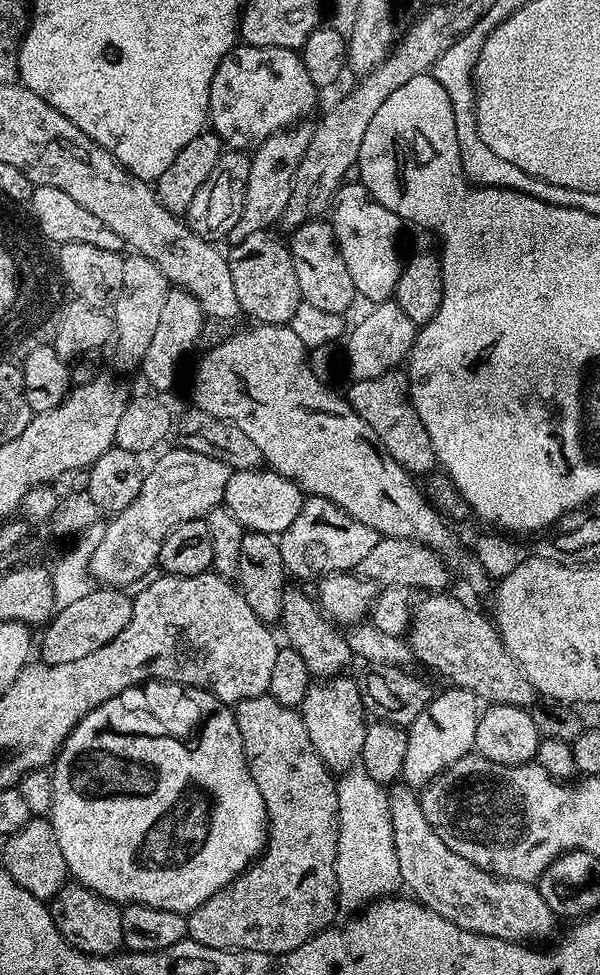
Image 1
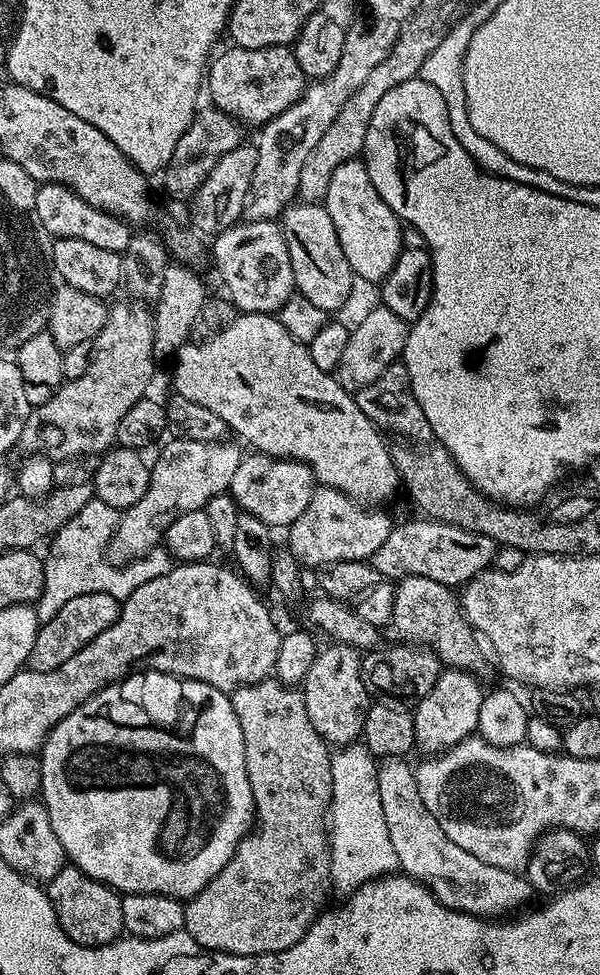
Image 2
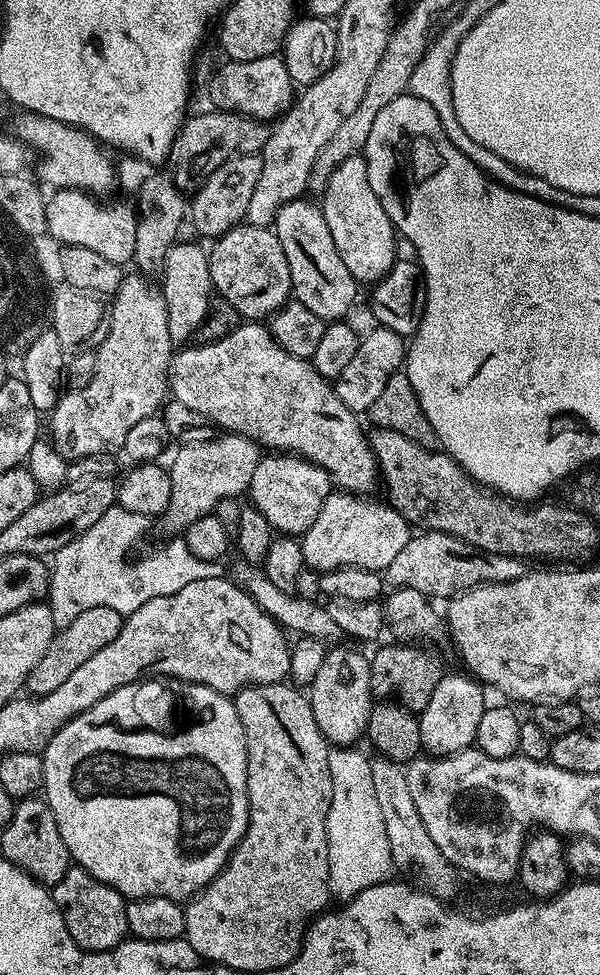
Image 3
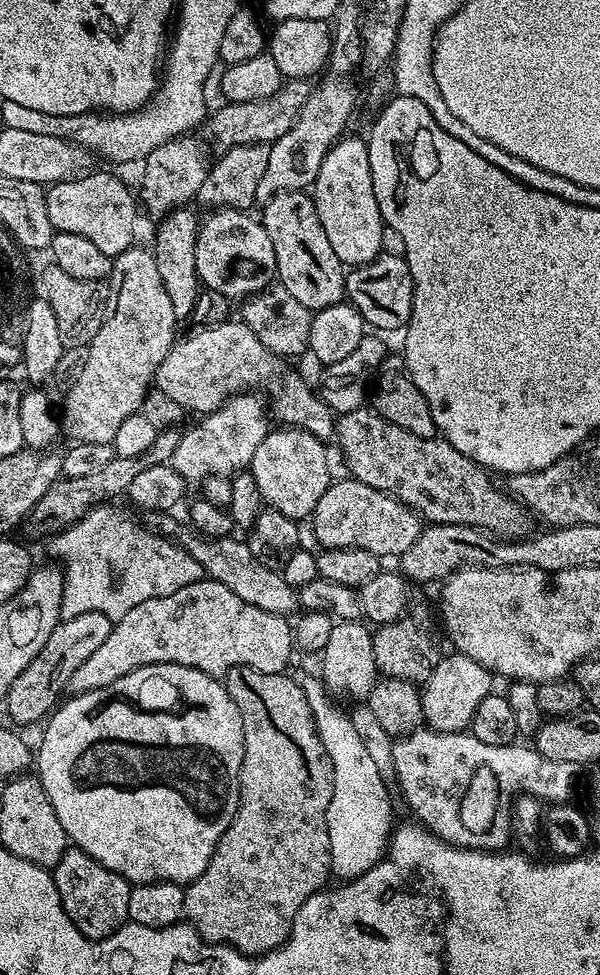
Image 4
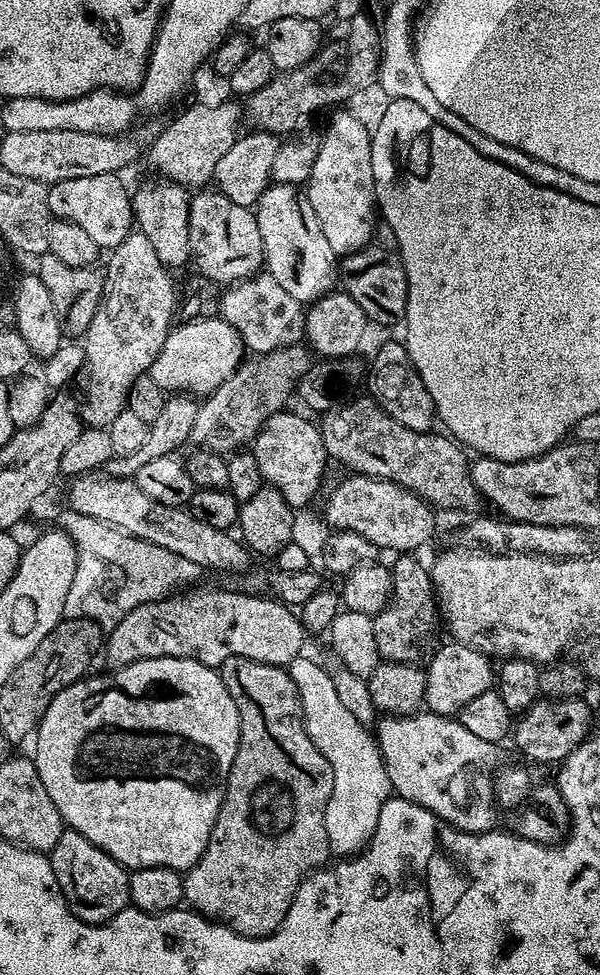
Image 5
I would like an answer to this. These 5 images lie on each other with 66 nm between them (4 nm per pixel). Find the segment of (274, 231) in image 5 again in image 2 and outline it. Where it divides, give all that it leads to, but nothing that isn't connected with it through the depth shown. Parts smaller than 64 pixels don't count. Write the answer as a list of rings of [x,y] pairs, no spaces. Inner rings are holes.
[[[293,202],[284,209],[278,223],[284,230],[284,241],[290,250],[290,266],[294,270],[295,291],[310,298],[314,306],[335,314],[352,296],[352,267],[342,254],[342,242],[338,242],[338,230],[325,210],[323,203]]]

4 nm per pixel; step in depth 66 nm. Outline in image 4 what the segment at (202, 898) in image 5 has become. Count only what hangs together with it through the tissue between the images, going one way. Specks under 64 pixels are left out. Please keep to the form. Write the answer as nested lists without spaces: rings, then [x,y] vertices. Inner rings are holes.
[[[246,666],[232,668],[222,683],[227,688],[234,706],[238,706],[238,714],[242,718],[244,727],[244,757],[240,767],[240,798],[236,802],[236,813],[230,822],[230,826],[222,834],[222,838],[216,843],[216,849],[212,852],[210,862],[198,878],[194,878],[191,884],[184,888],[184,916],[187,923],[202,939],[210,944],[226,944],[229,948],[237,948],[246,956],[263,956],[265,952],[280,947],[286,943],[288,935],[292,933],[294,918],[306,902],[306,898],[313,892],[321,891],[329,883],[332,876],[332,855],[330,854],[330,834],[326,826],[326,810],[330,806],[330,798],[334,790],[334,778],[332,777],[332,763],[322,746],[322,742],[316,733],[316,723],[312,720],[312,711],[306,702],[306,694],[302,694],[299,683],[291,680],[284,672],[259,672]]]

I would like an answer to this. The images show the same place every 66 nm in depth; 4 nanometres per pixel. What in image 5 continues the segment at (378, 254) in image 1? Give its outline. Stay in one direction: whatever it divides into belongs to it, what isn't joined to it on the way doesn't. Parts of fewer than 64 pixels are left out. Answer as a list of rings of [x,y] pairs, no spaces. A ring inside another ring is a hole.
[[[352,112],[334,113],[328,129],[320,136],[318,156],[314,158],[314,170],[310,170],[306,191],[310,206],[314,206],[314,214],[318,214],[318,226],[322,226],[322,234],[326,234],[326,242],[330,242],[330,250],[334,250],[337,257],[349,256],[350,253],[367,248],[373,243],[378,219],[373,186],[372,133],[369,125],[364,125]]]

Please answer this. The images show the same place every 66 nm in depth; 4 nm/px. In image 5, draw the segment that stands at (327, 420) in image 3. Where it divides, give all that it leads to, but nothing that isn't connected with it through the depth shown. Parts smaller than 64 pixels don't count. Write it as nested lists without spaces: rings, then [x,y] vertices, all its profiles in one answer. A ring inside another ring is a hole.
[[[192,318],[188,324],[177,323],[162,342],[158,358],[148,367],[147,375],[165,394],[191,394],[196,398],[207,398],[216,392],[230,374],[245,359],[246,349],[238,330],[223,318]]]

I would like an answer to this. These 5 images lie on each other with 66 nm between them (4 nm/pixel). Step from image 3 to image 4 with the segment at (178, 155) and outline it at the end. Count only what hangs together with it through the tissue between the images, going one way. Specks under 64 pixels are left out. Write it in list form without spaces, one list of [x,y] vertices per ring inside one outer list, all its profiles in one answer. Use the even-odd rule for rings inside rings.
[[[287,79],[274,94],[264,100],[246,103],[225,103],[224,107],[216,109],[207,117],[204,124],[205,139],[214,143],[217,151],[227,151],[234,145],[267,144],[290,130],[297,120],[306,98],[309,97],[312,86],[309,81]]]

